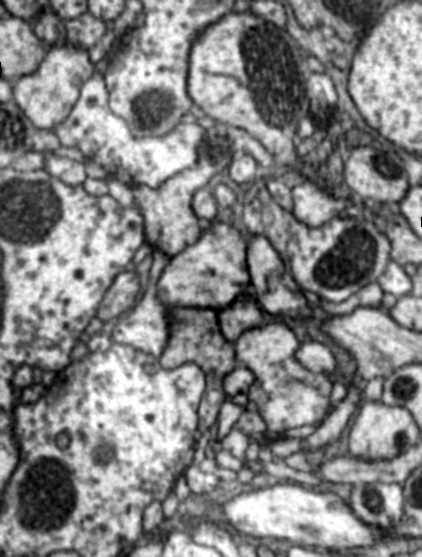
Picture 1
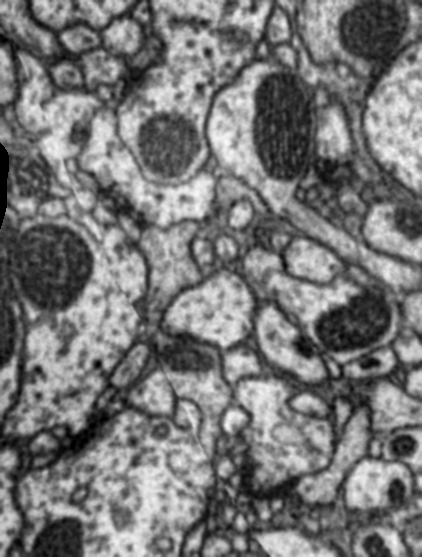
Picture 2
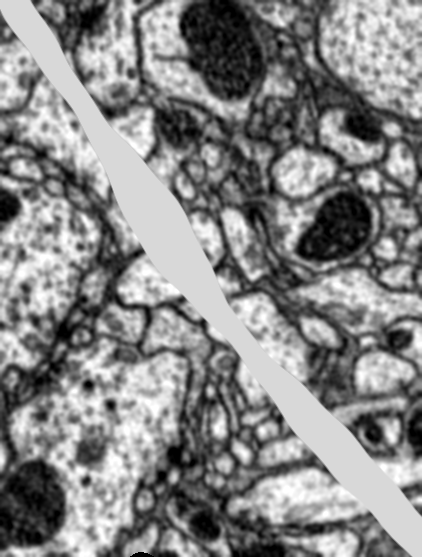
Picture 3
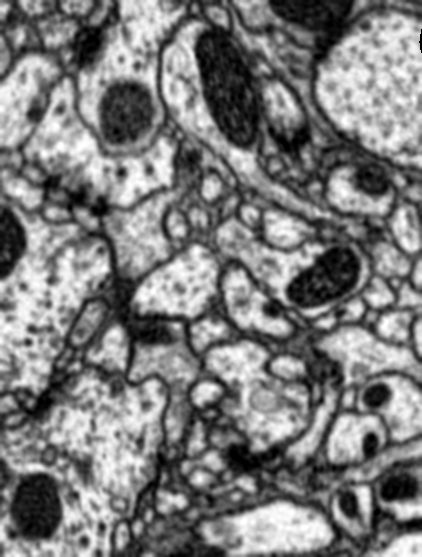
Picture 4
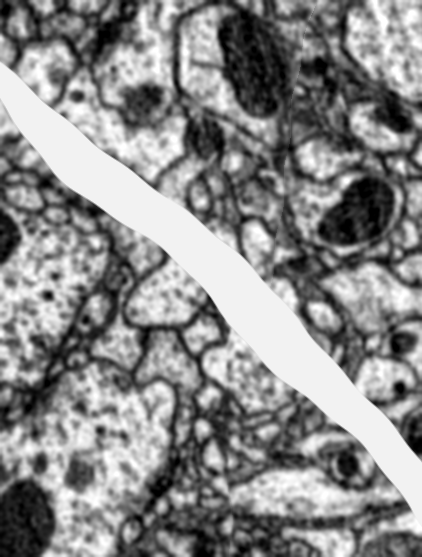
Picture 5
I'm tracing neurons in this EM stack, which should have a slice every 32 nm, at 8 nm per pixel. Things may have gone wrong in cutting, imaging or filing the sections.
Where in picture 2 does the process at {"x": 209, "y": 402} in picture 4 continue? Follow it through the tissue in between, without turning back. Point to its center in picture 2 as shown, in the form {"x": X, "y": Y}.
{"x": 234, "y": 419}

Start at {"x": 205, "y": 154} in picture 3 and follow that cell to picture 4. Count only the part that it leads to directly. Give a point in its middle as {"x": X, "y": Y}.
{"x": 213, "y": 187}

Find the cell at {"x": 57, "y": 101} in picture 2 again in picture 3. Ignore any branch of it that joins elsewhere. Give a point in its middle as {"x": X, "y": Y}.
{"x": 1, "y": 86}

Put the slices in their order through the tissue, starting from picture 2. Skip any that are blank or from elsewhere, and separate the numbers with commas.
2, 4, 1, 5, 3

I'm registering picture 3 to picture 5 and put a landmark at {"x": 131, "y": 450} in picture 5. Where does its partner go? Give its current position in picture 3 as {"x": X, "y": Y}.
{"x": 142, "y": 421}

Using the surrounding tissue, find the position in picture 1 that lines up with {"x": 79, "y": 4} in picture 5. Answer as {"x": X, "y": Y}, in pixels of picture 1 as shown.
{"x": 99, "y": 8}

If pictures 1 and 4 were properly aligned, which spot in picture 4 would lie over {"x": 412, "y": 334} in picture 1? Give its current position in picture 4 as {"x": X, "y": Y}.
{"x": 391, "y": 345}

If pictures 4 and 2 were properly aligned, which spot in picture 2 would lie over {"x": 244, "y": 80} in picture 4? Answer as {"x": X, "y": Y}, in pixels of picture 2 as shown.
{"x": 302, "y": 117}

